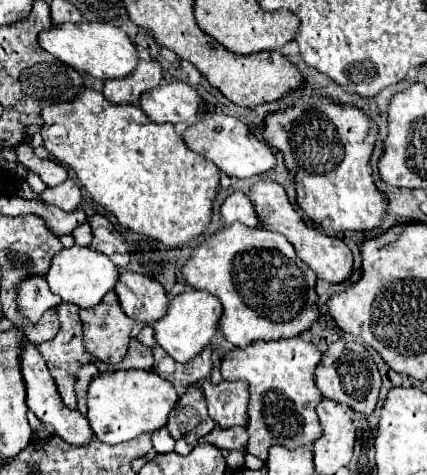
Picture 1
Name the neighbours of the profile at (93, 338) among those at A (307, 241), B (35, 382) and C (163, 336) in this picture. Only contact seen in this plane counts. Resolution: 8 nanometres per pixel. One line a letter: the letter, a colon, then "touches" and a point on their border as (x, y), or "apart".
A: apart
B: apart
C: apart

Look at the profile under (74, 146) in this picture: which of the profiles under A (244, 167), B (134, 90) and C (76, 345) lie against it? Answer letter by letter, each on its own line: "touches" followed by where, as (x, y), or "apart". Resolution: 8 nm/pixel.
A: touches (200, 154)
B: touches (116, 102)
C: apart

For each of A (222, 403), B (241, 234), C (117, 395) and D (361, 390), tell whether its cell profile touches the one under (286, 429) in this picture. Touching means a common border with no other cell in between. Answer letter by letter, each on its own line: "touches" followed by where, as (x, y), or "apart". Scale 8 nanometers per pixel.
A: touches (248, 396)
B: touches (265, 340)
C: apart
D: touches (314, 376)

